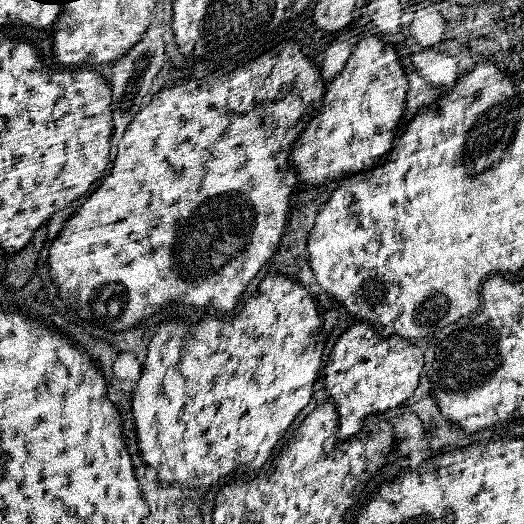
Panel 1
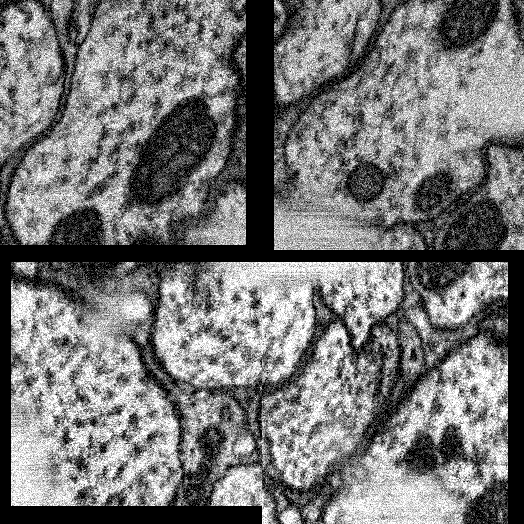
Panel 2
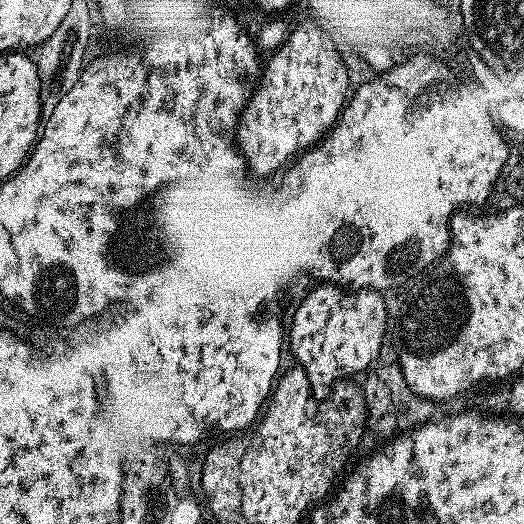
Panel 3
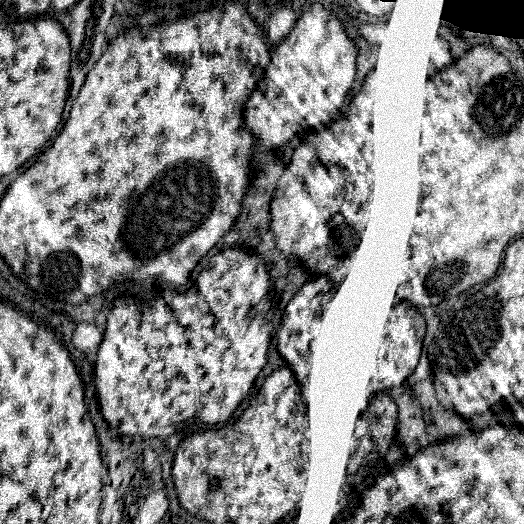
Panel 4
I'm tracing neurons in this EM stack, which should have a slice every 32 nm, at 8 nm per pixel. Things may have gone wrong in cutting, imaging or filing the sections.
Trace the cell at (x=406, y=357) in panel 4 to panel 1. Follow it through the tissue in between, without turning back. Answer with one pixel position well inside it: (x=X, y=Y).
(x=370, y=375)

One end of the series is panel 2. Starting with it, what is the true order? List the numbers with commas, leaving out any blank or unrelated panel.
2, 3, 4, 1

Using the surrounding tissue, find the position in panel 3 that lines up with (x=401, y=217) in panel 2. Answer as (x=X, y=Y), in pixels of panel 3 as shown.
(x=369, y=280)

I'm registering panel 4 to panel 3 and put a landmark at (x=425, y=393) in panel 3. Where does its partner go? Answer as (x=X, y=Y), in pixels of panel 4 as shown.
(x=451, y=409)

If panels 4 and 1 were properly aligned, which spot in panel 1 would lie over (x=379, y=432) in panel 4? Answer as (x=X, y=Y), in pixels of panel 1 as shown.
(x=375, y=450)

